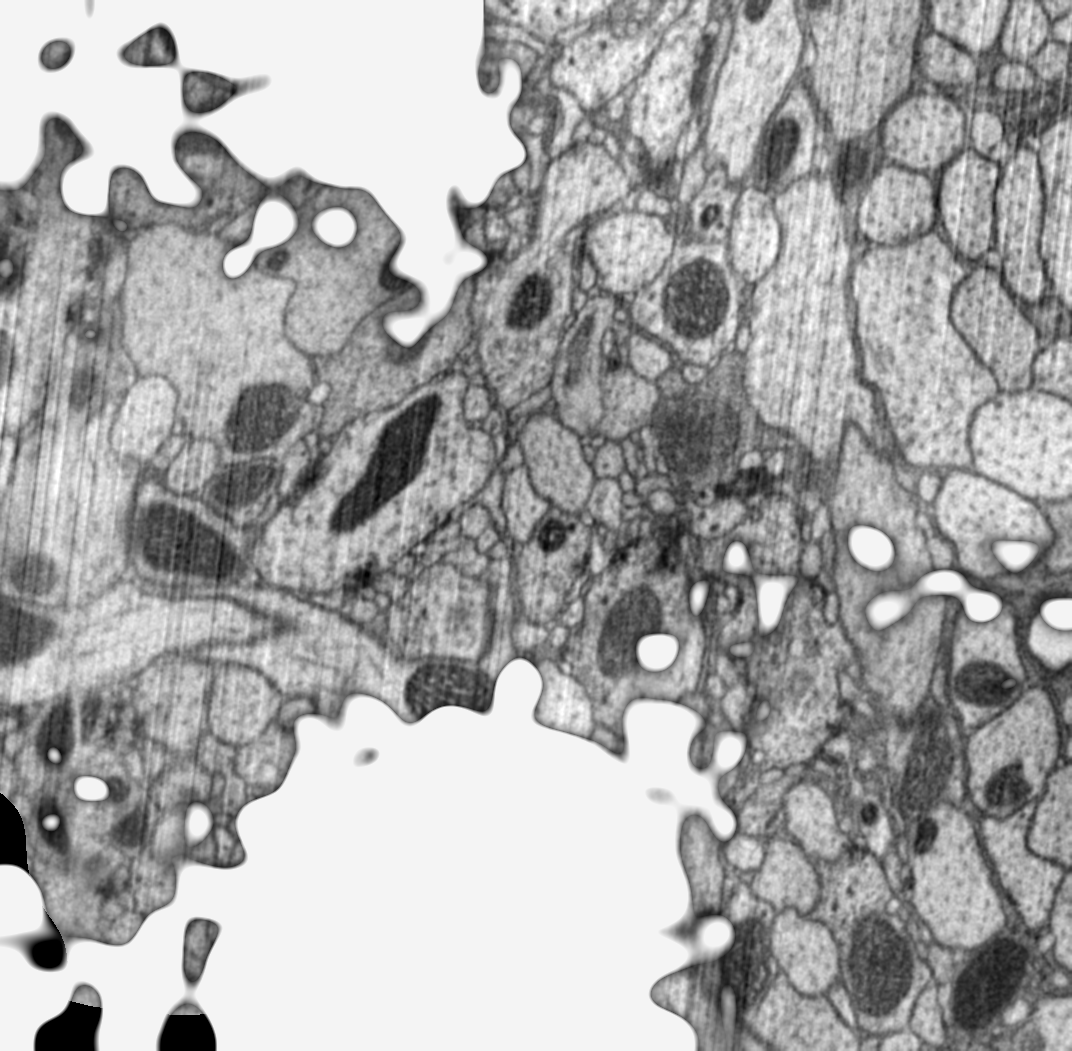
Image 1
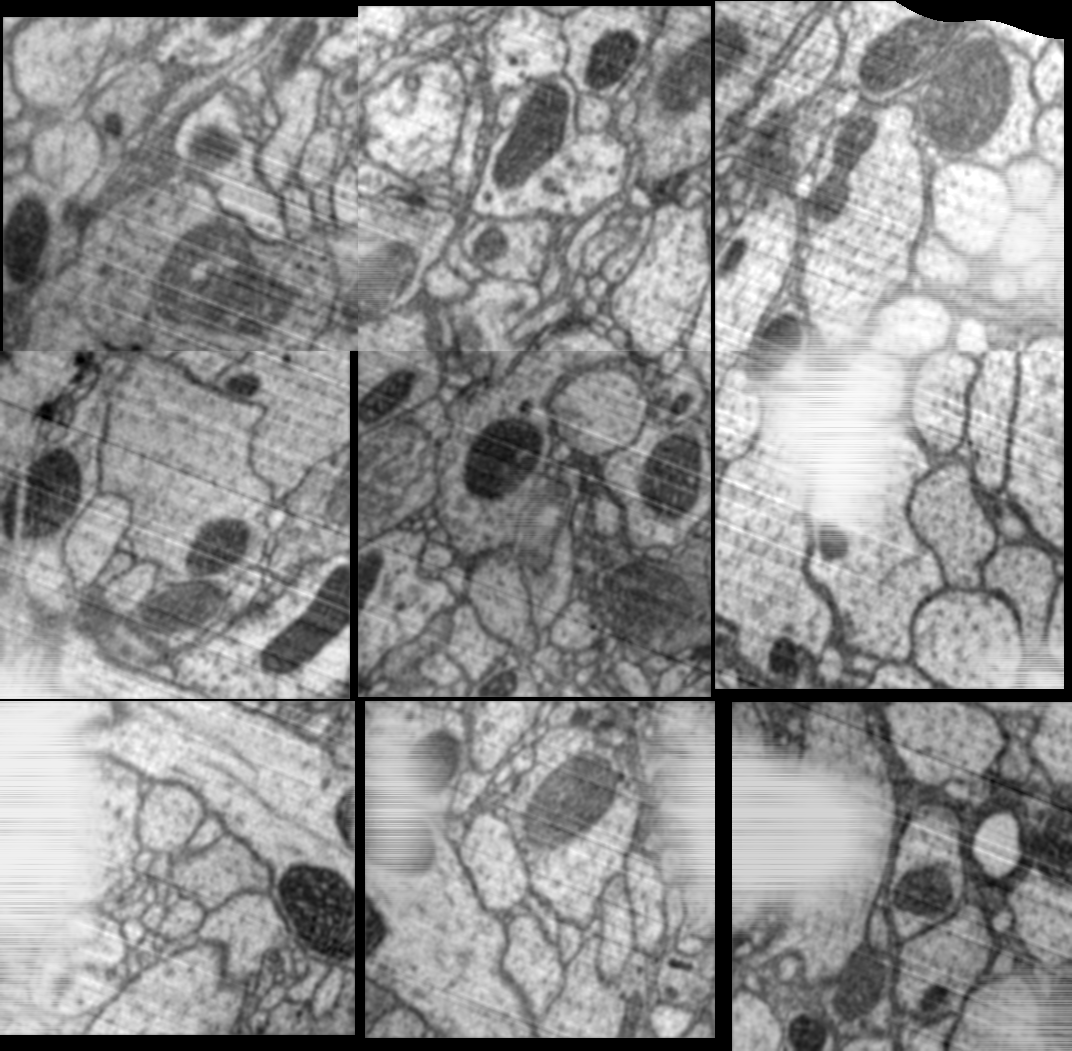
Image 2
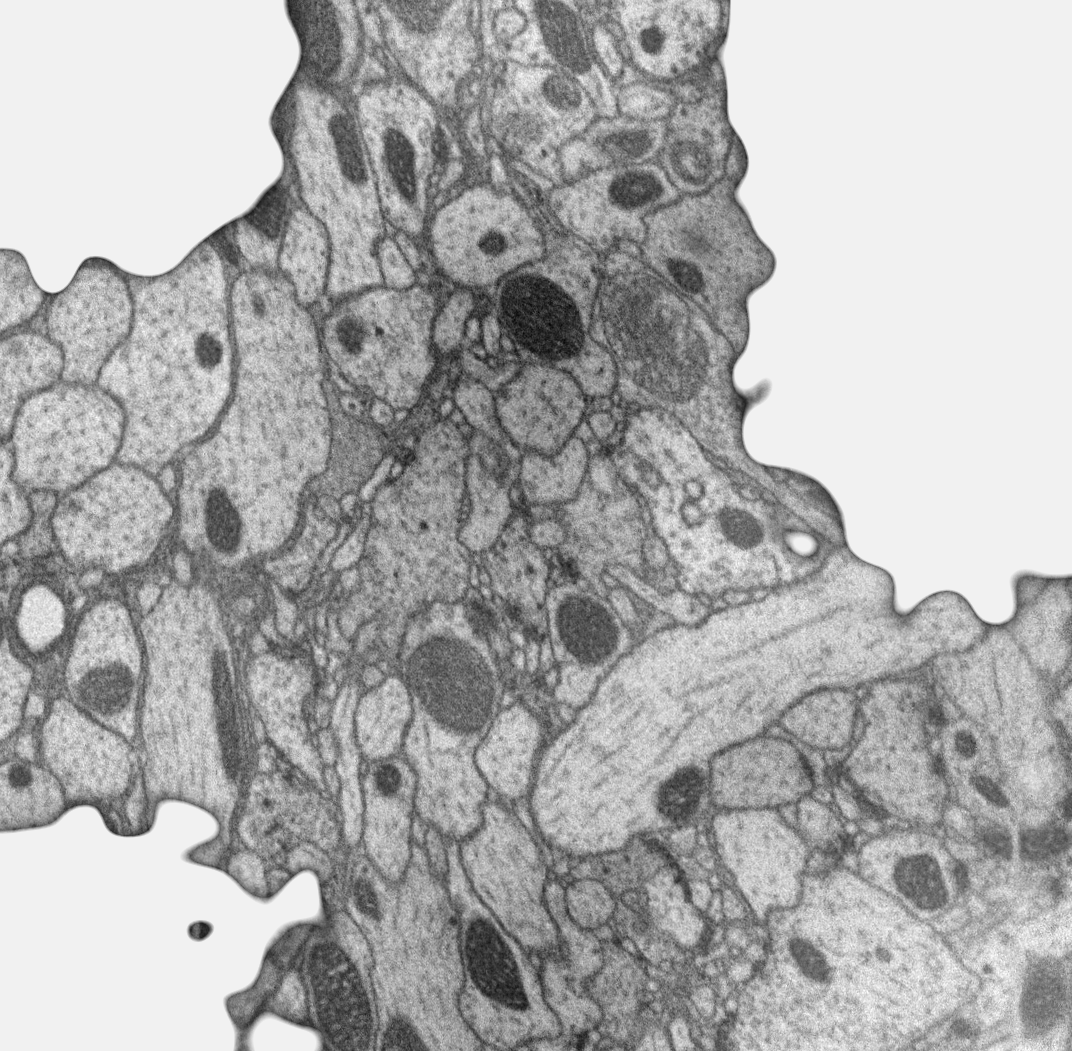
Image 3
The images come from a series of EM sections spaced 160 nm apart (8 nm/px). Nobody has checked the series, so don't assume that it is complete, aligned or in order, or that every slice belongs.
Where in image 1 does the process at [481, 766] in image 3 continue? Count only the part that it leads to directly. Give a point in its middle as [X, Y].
[554, 705]

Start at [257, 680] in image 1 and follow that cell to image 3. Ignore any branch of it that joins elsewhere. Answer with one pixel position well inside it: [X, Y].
[825, 720]

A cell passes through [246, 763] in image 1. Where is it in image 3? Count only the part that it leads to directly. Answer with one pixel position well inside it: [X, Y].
[766, 773]

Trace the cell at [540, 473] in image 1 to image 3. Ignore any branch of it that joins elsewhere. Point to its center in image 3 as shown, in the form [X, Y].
[540, 408]

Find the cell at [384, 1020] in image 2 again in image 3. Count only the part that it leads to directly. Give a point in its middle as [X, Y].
[591, 905]

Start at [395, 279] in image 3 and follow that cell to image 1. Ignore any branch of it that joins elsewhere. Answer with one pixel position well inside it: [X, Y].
[710, 213]

